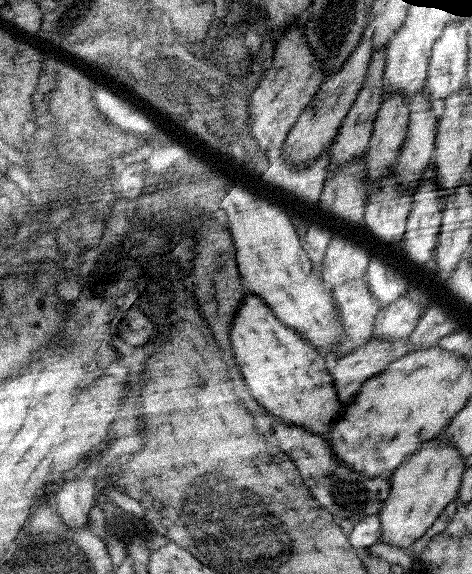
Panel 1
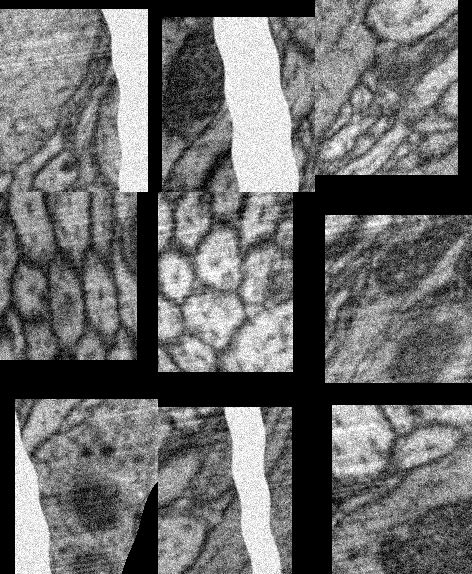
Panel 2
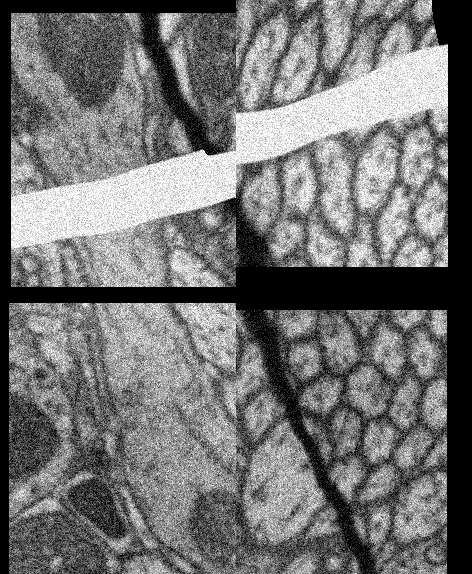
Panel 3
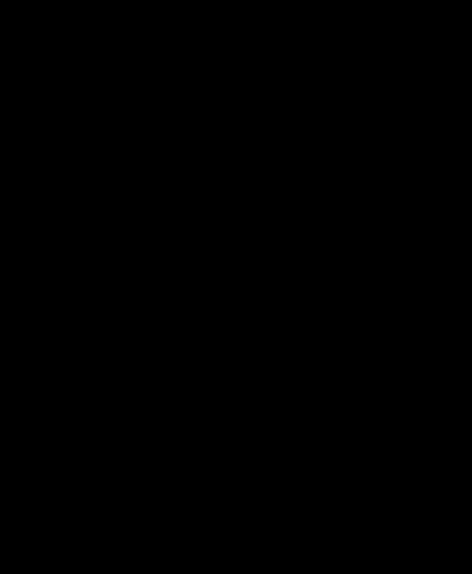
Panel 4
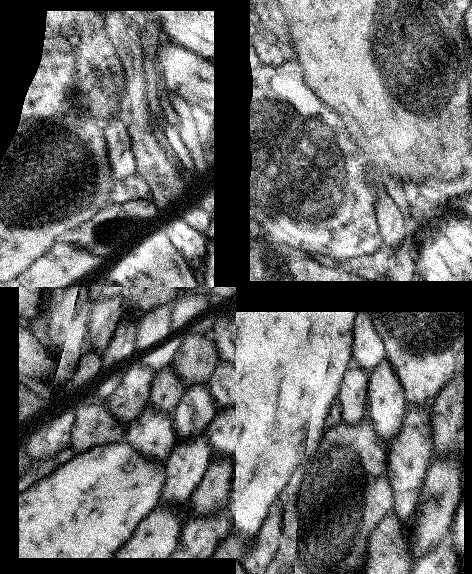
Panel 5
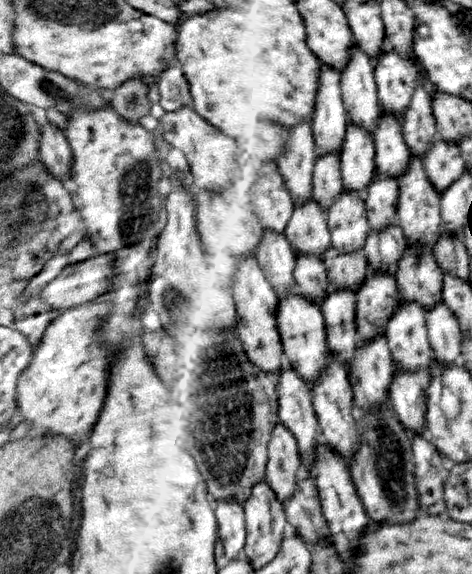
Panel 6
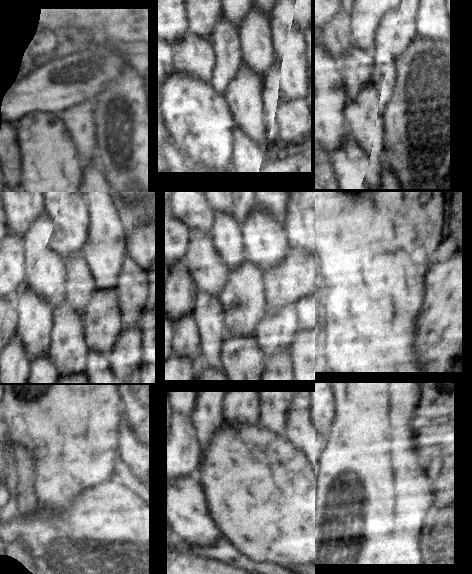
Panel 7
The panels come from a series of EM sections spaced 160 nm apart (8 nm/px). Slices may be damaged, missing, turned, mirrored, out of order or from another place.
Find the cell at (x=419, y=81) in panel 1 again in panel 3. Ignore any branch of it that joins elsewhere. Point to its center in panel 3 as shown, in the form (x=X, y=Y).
(x=261, y=61)

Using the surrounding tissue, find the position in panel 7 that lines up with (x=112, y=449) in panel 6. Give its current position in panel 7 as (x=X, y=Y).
(x=390, y=287)

